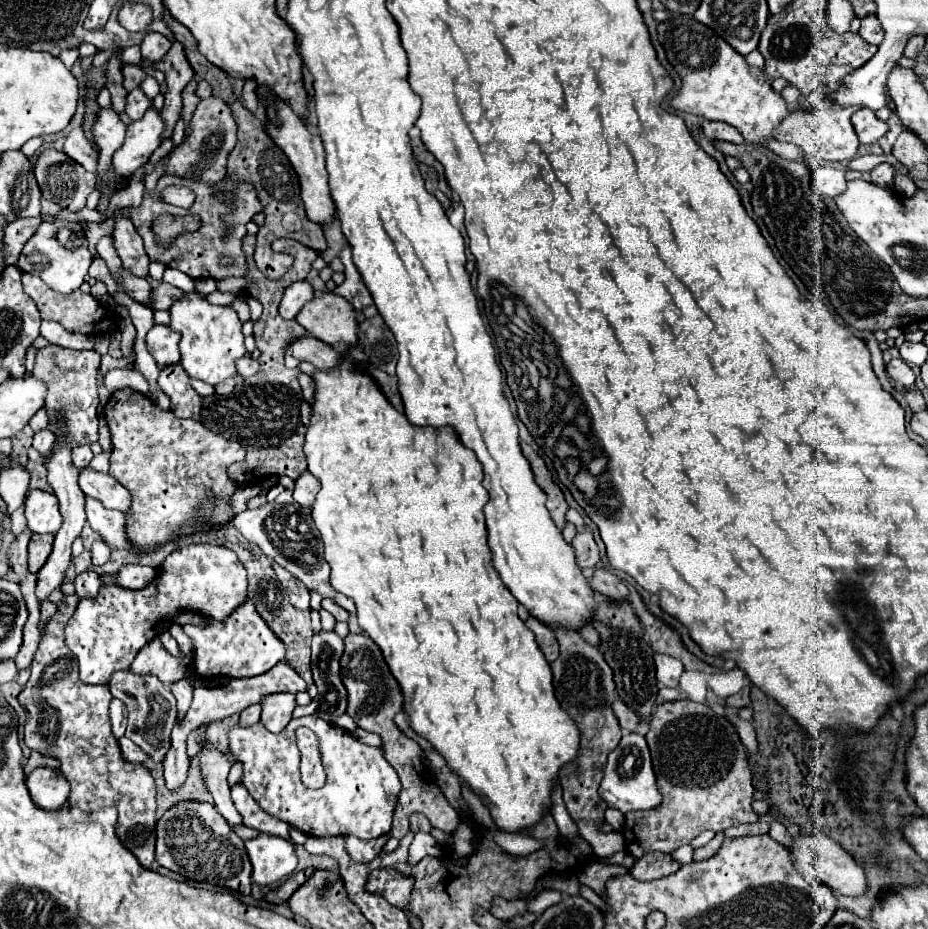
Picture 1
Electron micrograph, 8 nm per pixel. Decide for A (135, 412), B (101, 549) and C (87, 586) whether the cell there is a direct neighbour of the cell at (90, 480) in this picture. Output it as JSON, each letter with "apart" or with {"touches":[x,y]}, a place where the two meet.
{"A":{"touches":[125,488]},"B":"apart","C":"apart"}

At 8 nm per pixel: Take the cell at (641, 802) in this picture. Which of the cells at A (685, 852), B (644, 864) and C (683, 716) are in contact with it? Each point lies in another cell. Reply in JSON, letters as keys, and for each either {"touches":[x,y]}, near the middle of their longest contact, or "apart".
{"A":"apart","B":"apart","C":{"touches":[656,780]}}

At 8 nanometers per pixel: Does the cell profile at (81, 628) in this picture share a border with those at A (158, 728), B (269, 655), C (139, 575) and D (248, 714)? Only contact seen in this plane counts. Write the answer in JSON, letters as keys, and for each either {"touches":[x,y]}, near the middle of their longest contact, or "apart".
{"A":{"touches":[116,671]},"B":{"touches":[227,615]},"C":{"touches":[141,587]},"D":"apart"}

